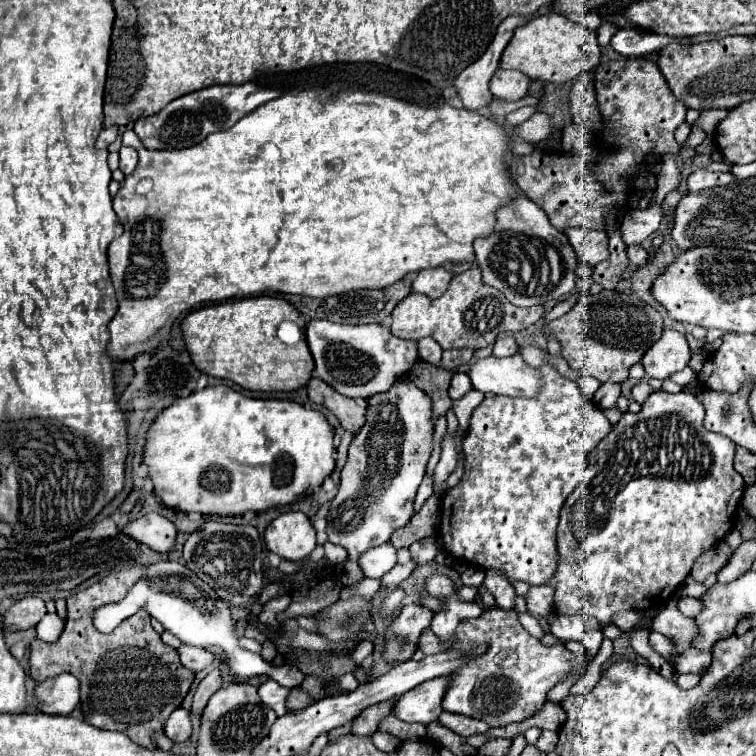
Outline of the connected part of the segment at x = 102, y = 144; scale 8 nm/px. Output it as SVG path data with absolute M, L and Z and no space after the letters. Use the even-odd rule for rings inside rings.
M106 127L106 129L102 129L102 133L96 139L96 147L98 149L106 149L110 143L114 143L116 135L118 135L118 127Z

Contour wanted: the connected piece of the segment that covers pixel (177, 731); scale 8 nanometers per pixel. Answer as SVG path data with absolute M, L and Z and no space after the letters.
M178 707L166 721L166 727L164 727L164 733L174 741L174 743L180 743L180 741L188 741L190 735L192 735L192 721L190 721L190 713L182 707Z

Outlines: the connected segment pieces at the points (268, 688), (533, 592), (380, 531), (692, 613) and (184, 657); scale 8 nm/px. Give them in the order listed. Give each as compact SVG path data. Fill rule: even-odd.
M268 679L266 683L262 683L262 685L258 687L258 695L260 695L260 699L262 699L268 707L272 707L272 709L276 711L278 717L286 715L286 697L288 697L288 689L286 689L286 687L282 687L282 685L278 685L276 681Z
M550 585L530 587L530 591L526 595L528 613L532 613L534 617L552 613L552 599L554 599L554 587L550 587Z
M406 377L396 381L390 391L368 399L366 425L350 445L348 461L342 469L342 483L330 503L326 527L328 541L348 551L348 559L336 567L346 587L364 579L358 565L360 553L388 543L392 533L412 519L414 497L432 453L432 429L430 397Z
M682 597L682 599L678 601L678 607L680 607L680 611L686 613L688 617L696 617L696 615L702 611L702 603L700 603L698 599L694 599L694 597Z
M180 645L178 653L180 653L182 665L186 669L194 671L194 673L208 669L212 665L212 661L214 661L214 655L210 651L200 649L200 647L194 647L194 645Z

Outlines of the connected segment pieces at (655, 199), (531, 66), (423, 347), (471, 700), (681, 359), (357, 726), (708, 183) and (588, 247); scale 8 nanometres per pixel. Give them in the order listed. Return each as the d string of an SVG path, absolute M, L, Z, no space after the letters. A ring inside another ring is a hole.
M666 157L666 161L662 161L662 169L656 175L656 189L652 191L652 199L650 205L658 205L664 201L664 197L674 191L680 185L680 169L676 165L674 157Z
M542 15L532 19L528 25L516 29L510 43L506 45L500 69L516 69L526 73L530 79L538 79L542 83L564 85L574 81L580 73L590 71L600 61L600 47L596 33L590 33L584 25L570 21L564 15Z
M422 339L418 341L418 349L420 349L420 359L432 365L438 365L442 359L442 349L434 339Z
M500 607L486 609L478 619L462 621L456 629L456 637L450 649L444 649L442 641L430 629L422 631L418 647L424 651L424 655L436 655L442 651L472 649L472 645L480 643L488 645L488 653L484 653L484 657L476 657L476 661L468 661L464 669L456 669L456 673L448 675L452 685L448 687L448 693L444 693L442 707L452 713L462 713L472 719L486 721L490 727L518 723L538 713L546 703L546 693L556 683L564 681L564 677L572 673L582 659L580 655L572 655L562 643L552 647L542 645L522 627L514 609Z
M664 329L662 337L644 353L642 363L648 377L666 379L668 375L682 371L692 357L688 341L674 329Z
M394 699L390 701L384 701L384 703L378 703L378 705L372 705L368 709L364 709L360 713L360 717L356 717L352 721L352 735L358 735L358 737L368 737L372 735L376 729L378 729L378 723L392 713L392 705L394 705Z
M696 169L686 179L688 191L704 191L704 189L712 189L716 185L728 185L730 181L734 181L734 175L730 171L712 173L706 169Z
M568 229L566 231L570 243L574 245L574 251L578 259L586 265L596 265L600 261L606 261L610 251L608 251L608 235L606 231L592 231L592 229Z

